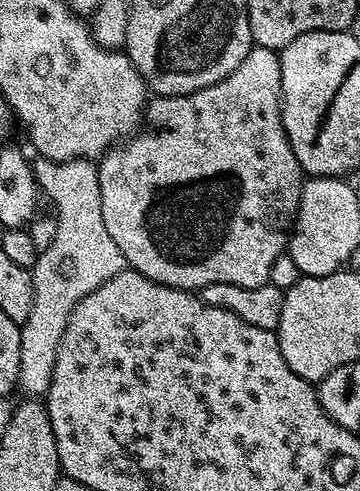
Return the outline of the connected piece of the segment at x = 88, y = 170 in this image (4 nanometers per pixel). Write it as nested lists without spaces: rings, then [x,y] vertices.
[[[37,158],[34,163],[37,184],[45,196],[52,198],[56,206],[56,232],[54,241],[50,241],[50,249],[39,252],[36,263],[31,267],[32,284],[34,285],[34,305],[30,305],[30,317],[21,326],[22,361],[20,362],[19,390],[28,397],[40,397],[46,391],[46,377],[54,373],[54,365],[58,357],[58,345],[62,341],[62,333],[66,333],[66,321],[70,321],[70,313],[74,313],[74,305],[86,297],[86,293],[94,293],[98,285],[110,281],[118,273],[126,270],[122,257],[122,249],[114,245],[110,233],[106,229],[106,221],[102,221],[102,193],[98,189],[97,164],[90,159],[71,159],[65,163],[55,163],[53,159]]]

